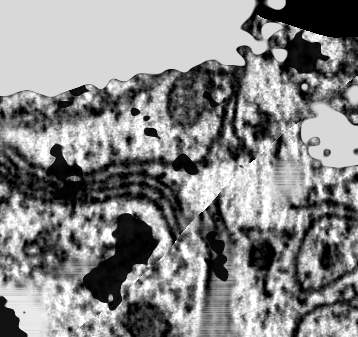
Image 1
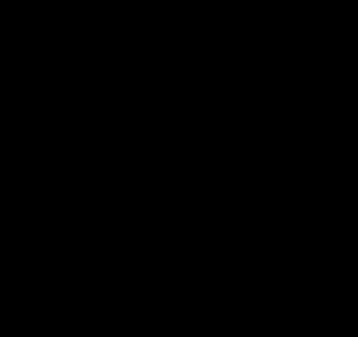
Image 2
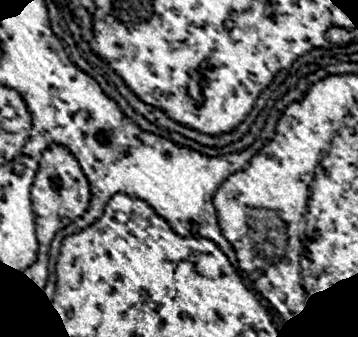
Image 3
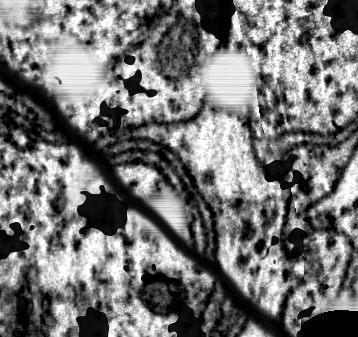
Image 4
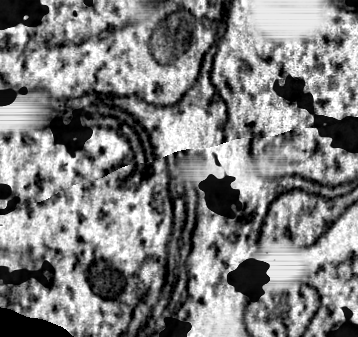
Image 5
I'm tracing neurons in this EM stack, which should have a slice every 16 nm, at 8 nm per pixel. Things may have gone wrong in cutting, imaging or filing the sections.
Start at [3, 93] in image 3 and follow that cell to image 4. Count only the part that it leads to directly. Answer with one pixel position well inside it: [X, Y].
[310, 275]

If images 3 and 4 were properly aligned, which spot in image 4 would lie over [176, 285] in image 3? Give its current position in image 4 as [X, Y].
[274, 28]

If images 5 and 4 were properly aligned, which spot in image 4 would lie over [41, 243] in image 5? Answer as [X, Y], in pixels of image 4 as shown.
[92, 277]

